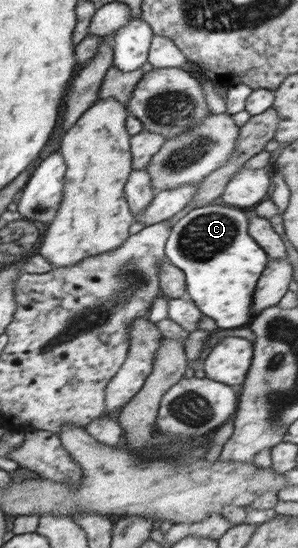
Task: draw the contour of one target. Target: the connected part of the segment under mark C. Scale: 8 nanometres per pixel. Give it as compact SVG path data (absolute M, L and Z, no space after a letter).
M219 201L208 203L207 206L190 210L178 219L170 228L168 240L165 242L165 260L180 270L185 277L186 298L188 298L206 317L215 321L219 330L242 327L250 316L250 297L252 289L257 289L260 273L266 266L265 250L253 239L248 230L249 221L246 221L244 209L232 209L232 206L222 205Z

